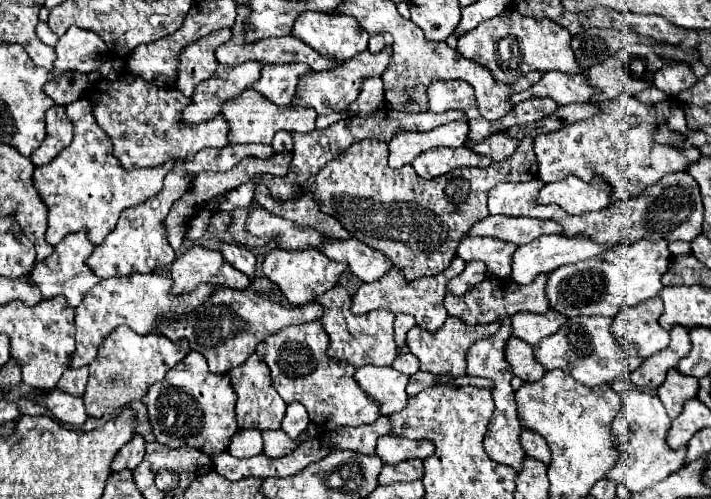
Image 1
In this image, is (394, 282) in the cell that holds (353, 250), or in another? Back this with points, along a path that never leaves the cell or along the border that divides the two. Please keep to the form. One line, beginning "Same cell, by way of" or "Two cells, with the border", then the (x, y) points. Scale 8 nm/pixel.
Two cells, with the border (363, 282), (374, 283), (375, 281), (382, 279), (383, 275), (388, 274), (388, 272), (394, 266)

